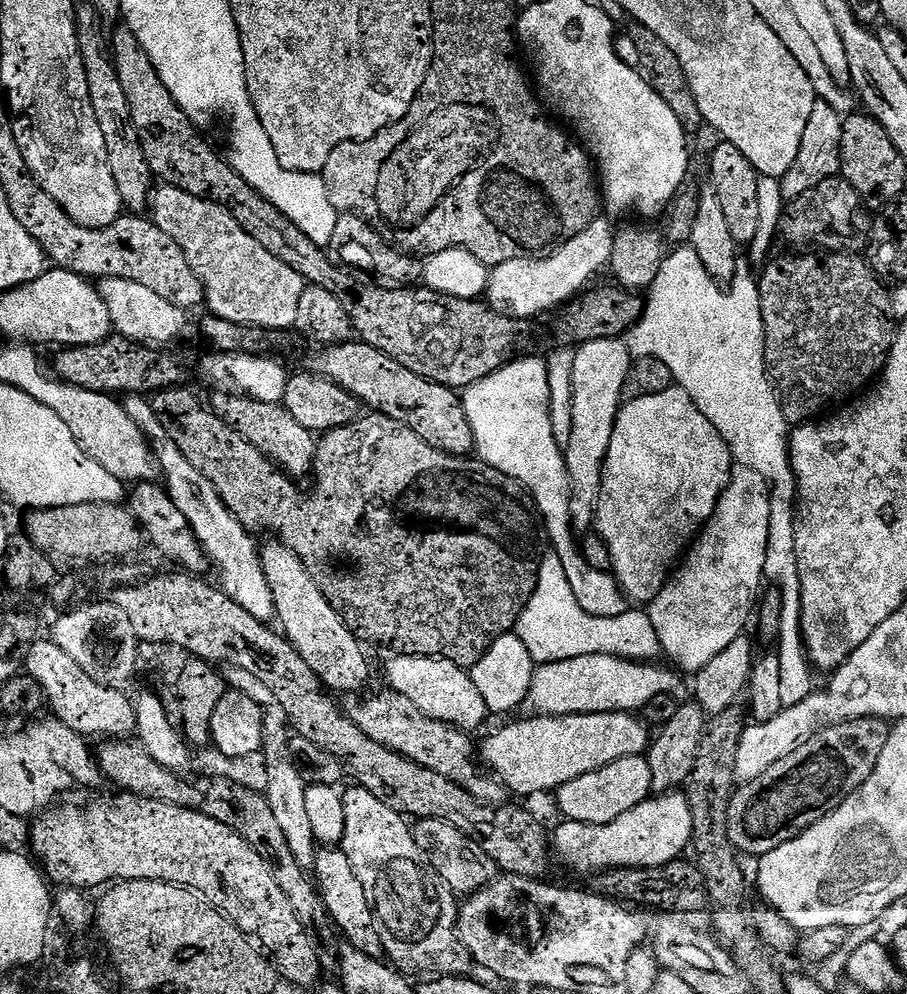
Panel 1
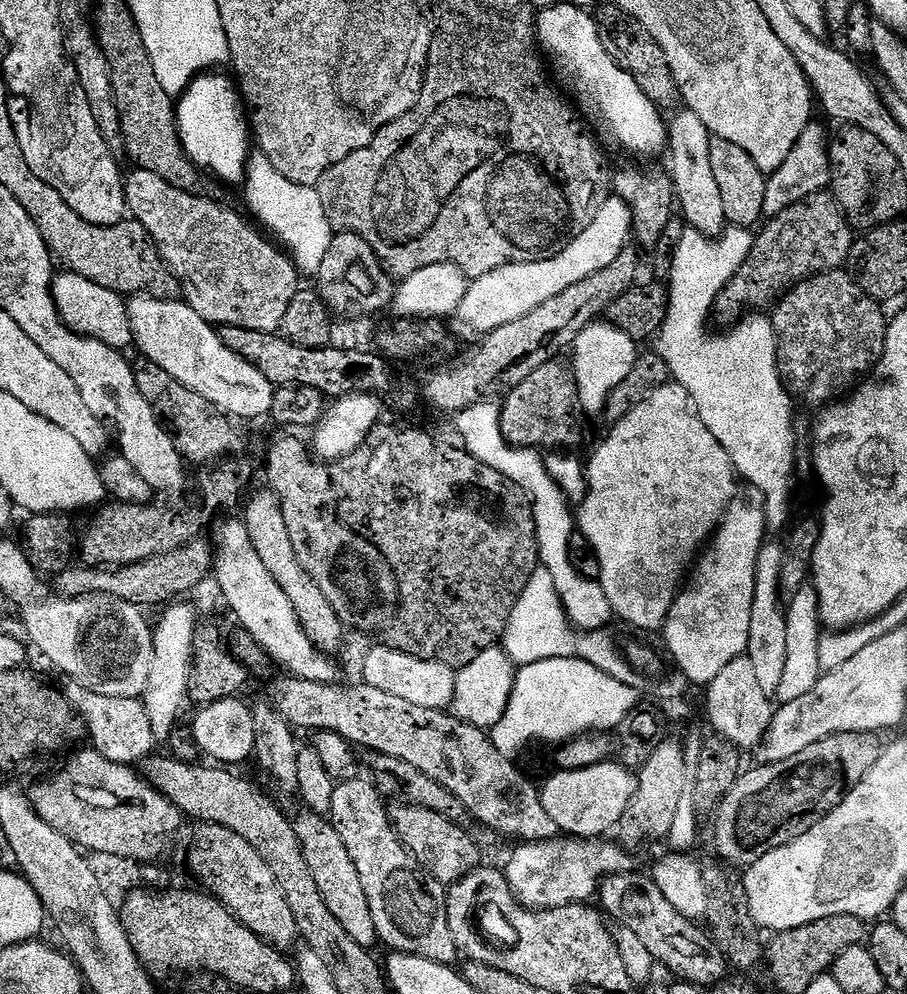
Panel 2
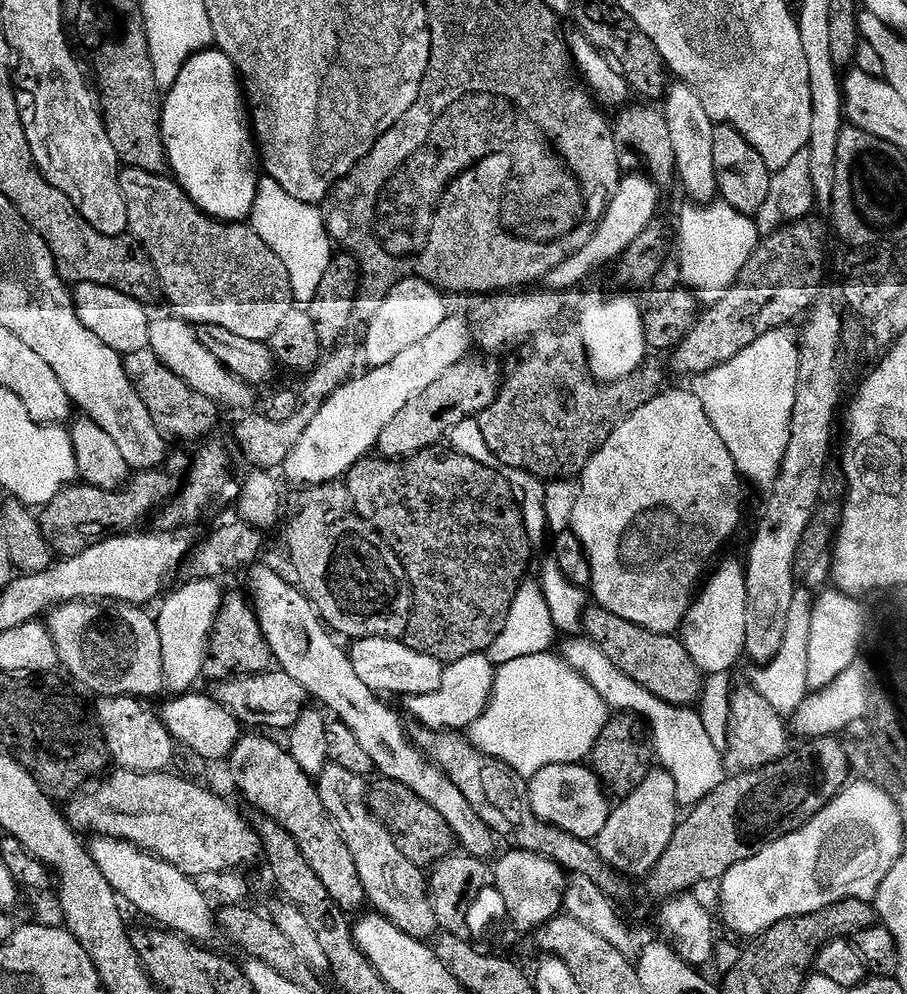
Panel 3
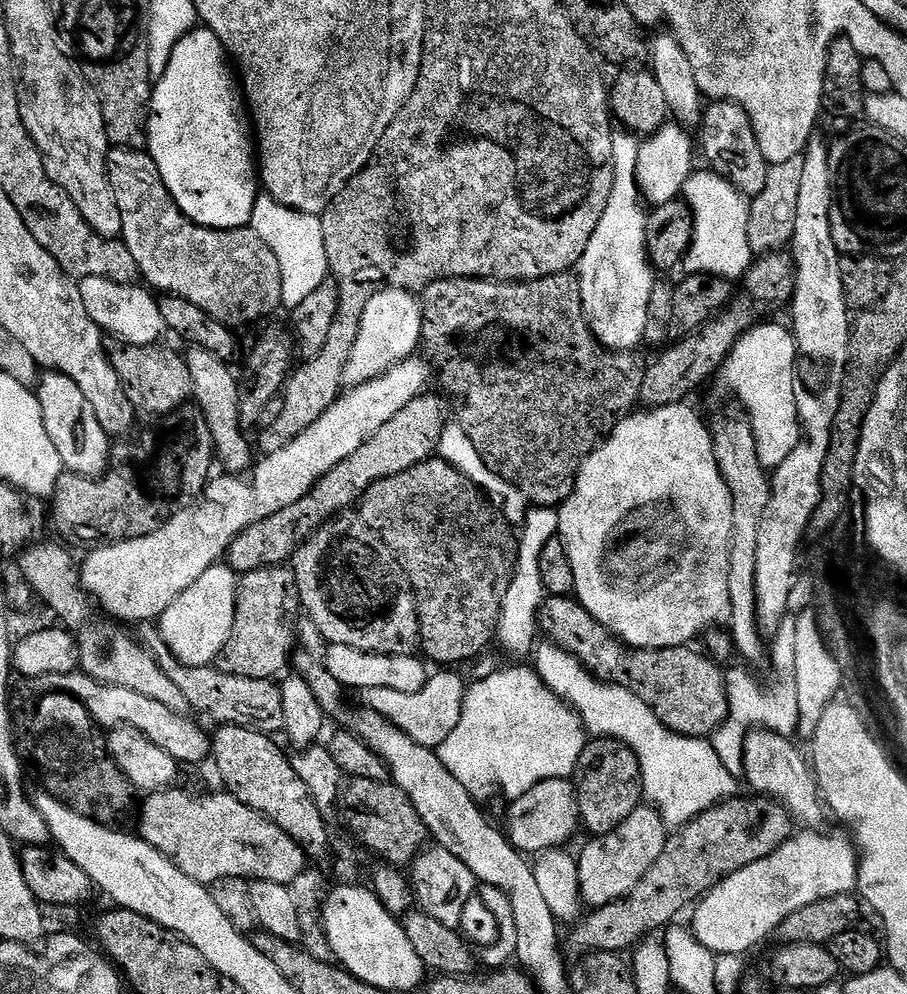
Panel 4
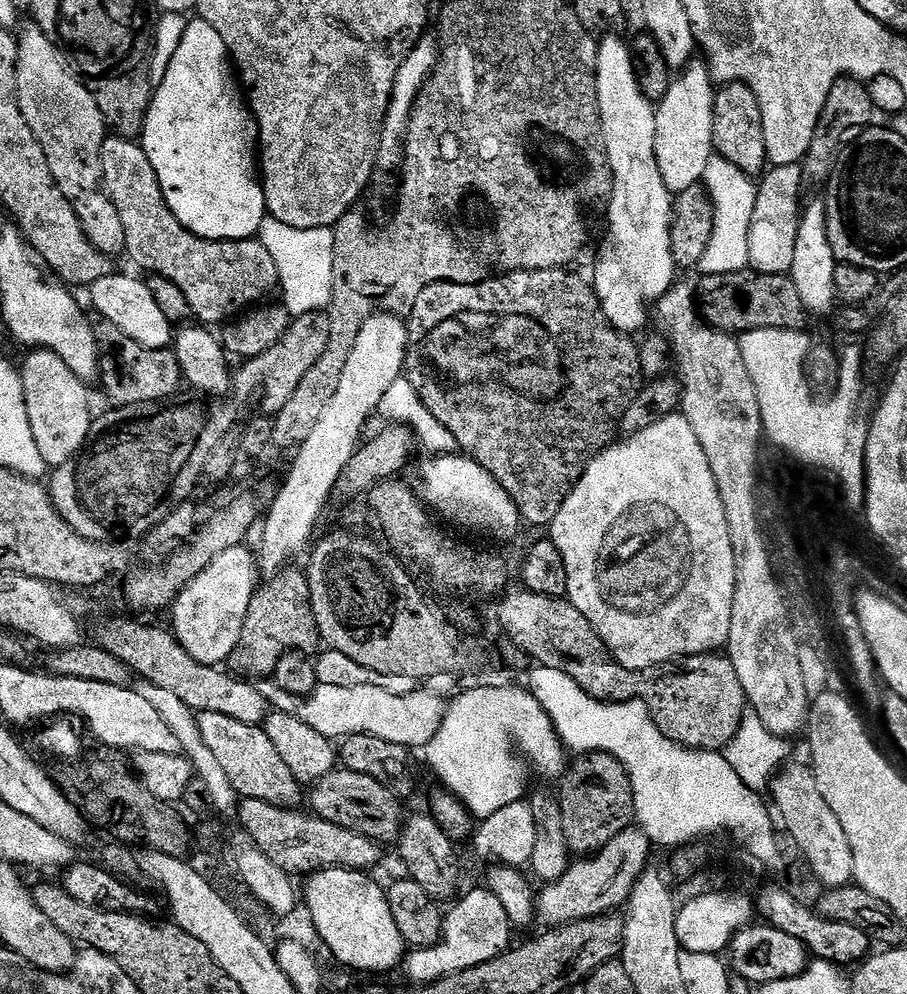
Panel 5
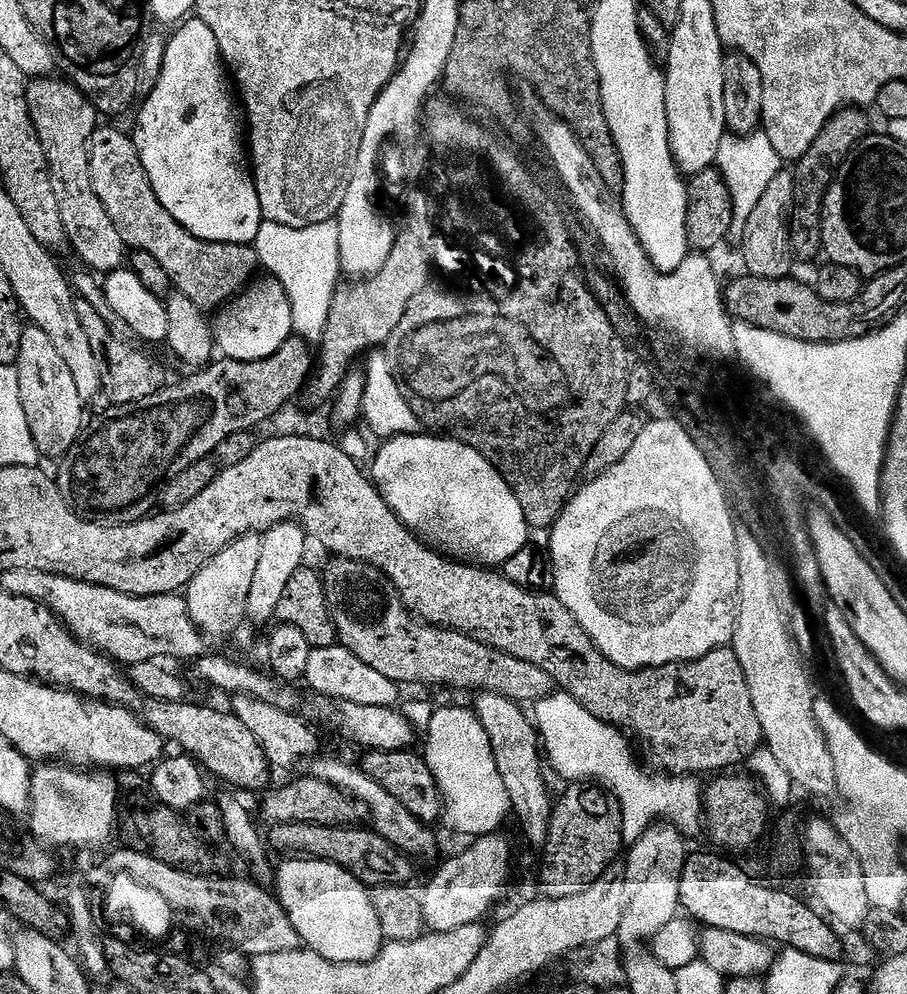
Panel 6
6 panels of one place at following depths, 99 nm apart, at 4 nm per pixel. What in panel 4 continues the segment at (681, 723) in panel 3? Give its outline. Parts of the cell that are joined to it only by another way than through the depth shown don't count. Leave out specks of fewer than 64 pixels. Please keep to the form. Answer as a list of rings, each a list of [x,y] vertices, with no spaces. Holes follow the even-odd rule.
[[[554,642],[547,643],[539,643],[534,654],[534,667],[539,676],[543,678],[544,684],[576,709],[585,729],[593,737],[620,740],[635,750],[639,759],[643,795],[658,809],[669,827],[684,827],[705,810],[737,795],[736,788],[739,781],[726,770],[709,739],[672,731],[657,718],[656,712],[636,692],[620,684],[603,681],[585,667],[568,649],[564,649]]]

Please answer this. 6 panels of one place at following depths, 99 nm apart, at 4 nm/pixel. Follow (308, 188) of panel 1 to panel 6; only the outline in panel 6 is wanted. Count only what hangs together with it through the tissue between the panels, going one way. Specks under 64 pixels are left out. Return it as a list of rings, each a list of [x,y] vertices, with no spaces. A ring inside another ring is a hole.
[[[336,220],[291,228],[265,222],[260,225],[255,245],[256,259],[271,279],[282,282],[290,298],[292,327],[297,337],[316,346],[324,339],[332,306],[338,296],[336,283],[342,280],[340,267],[340,225]]]

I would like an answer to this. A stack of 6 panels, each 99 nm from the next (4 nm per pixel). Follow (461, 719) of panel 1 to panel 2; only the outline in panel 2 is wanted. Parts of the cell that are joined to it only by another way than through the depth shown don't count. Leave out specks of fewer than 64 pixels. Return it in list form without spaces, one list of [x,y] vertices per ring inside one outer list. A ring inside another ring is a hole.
[[[381,646],[381,648],[372,648],[365,654],[362,680],[370,686],[378,686],[378,690],[386,690],[386,694],[406,698],[406,702],[414,702],[414,706],[444,710],[455,698],[456,675],[457,673],[449,665],[439,664],[436,660],[423,660]]]

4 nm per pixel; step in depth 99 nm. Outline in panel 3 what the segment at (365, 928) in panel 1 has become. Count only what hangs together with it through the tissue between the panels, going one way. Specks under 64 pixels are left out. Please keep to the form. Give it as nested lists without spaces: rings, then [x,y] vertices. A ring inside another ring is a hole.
[[[241,735],[232,755],[228,757],[226,767],[232,771],[232,780],[236,783],[237,790],[257,808],[257,813],[278,821],[296,839],[298,850],[302,850],[306,862],[310,862],[310,870],[314,870],[314,874],[318,874],[318,882],[322,882],[322,886],[326,886],[329,900],[332,900],[345,914],[353,914],[352,912],[356,911],[359,913],[361,911],[359,908],[365,907],[366,897],[362,878],[358,878],[358,866],[354,866],[354,854],[350,854],[346,842],[340,837],[340,831],[336,829],[331,816],[322,806],[320,789],[314,783],[313,777],[308,776],[302,770],[302,766],[298,766],[298,762],[294,762],[292,753],[283,743],[275,744],[268,736],[271,735]]]

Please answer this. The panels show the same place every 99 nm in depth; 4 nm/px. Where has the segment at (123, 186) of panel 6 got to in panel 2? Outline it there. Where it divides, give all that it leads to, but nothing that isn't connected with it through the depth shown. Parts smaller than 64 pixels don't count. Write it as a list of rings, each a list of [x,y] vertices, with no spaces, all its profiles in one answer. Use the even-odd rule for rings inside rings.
[[[137,168],[133,169],[132,172],[131,175],[128,174],[125,177],[124,186],[124,196],[127,198],[128,212],[133,219],[139,221],[140,225],[147,230],[148,235],[153,240],[154,245],[156,245],[161,260],[168,265],[169,272],[177,279],[185,302],[213,326],[228,327],[232,325],[238,326],[240,329],[258,330],[259,333],[279,333],[282,318],[286,318],[286,310],[290,306],[294,294],[298,291],[298,284],[296,284],[298,269],[291,259],[275,243],[272,243],[273,245],[267,244],[263,236],[248,225],[238,213],[206,199],[205,195],[178,190],[177,187],[170,185],[168,180],[160,178],[158,174],[142,171]]]

